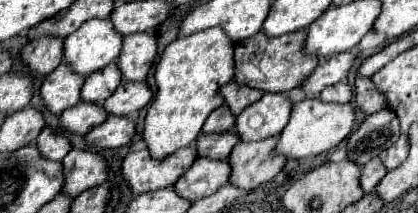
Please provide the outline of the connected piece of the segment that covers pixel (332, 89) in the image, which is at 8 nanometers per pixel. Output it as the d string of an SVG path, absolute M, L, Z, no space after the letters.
M346 82L326 86L320 92L320 98L326 102L350 102L352 100L352 86L348 86Z

